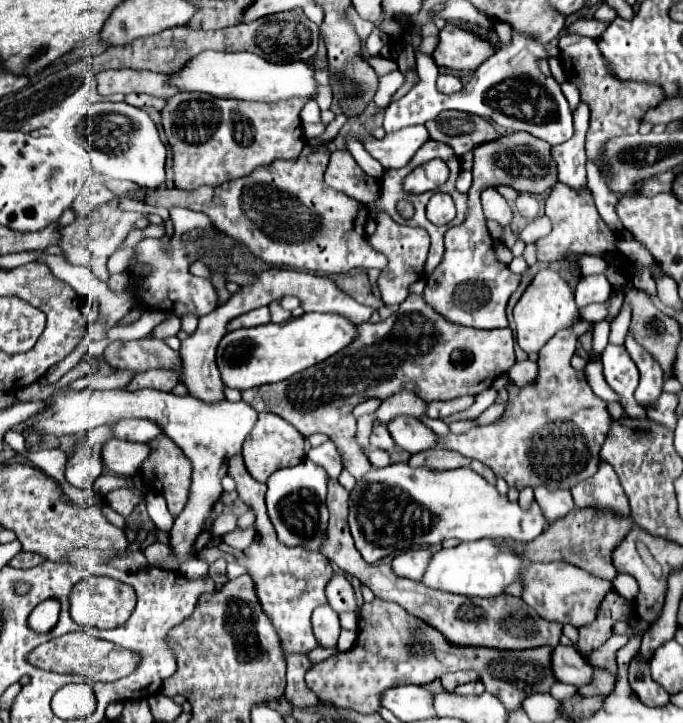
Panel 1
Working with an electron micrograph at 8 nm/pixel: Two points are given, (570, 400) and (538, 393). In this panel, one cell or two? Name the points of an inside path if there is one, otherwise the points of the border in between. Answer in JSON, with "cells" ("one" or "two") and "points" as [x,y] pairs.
{"cells":"one","points":[[554,390]]}

